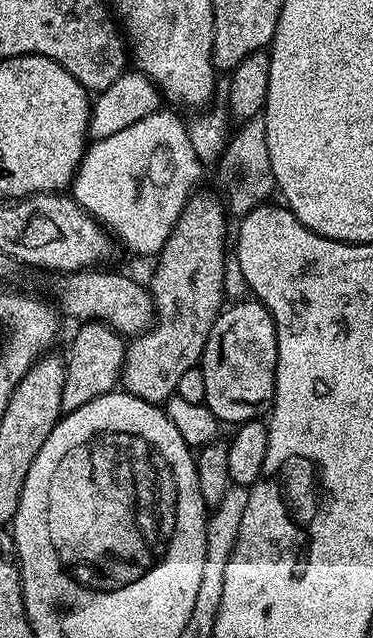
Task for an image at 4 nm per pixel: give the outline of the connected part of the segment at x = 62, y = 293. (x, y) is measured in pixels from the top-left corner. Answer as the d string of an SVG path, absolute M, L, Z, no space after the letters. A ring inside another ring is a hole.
M105 269L70 271L56 276L53 291L57 294L55 303L66 316L76 321L100 321L108 324L118 335L132 337L149 330L155 319L153 297L144 282L136 283L129 275Z

